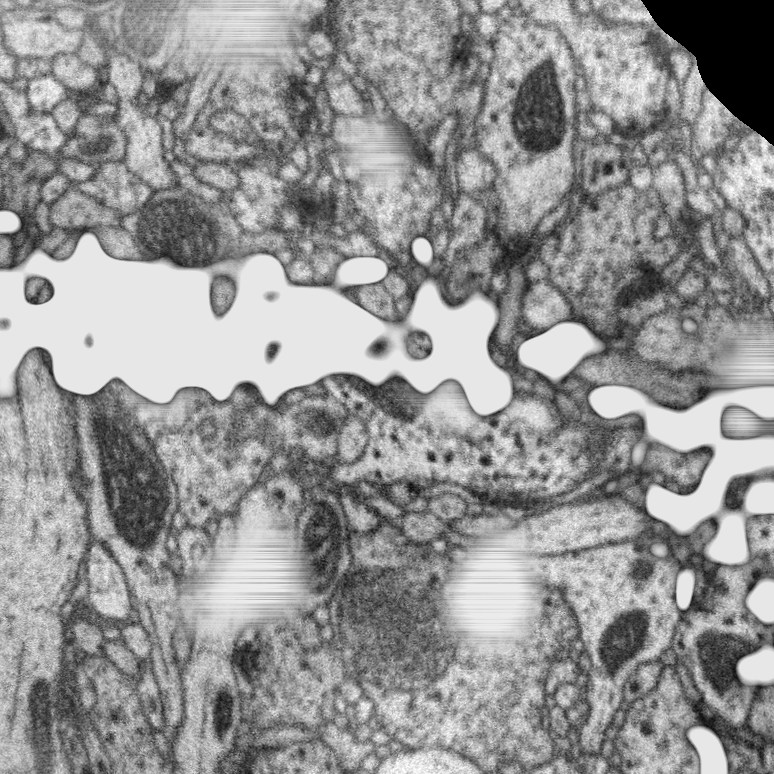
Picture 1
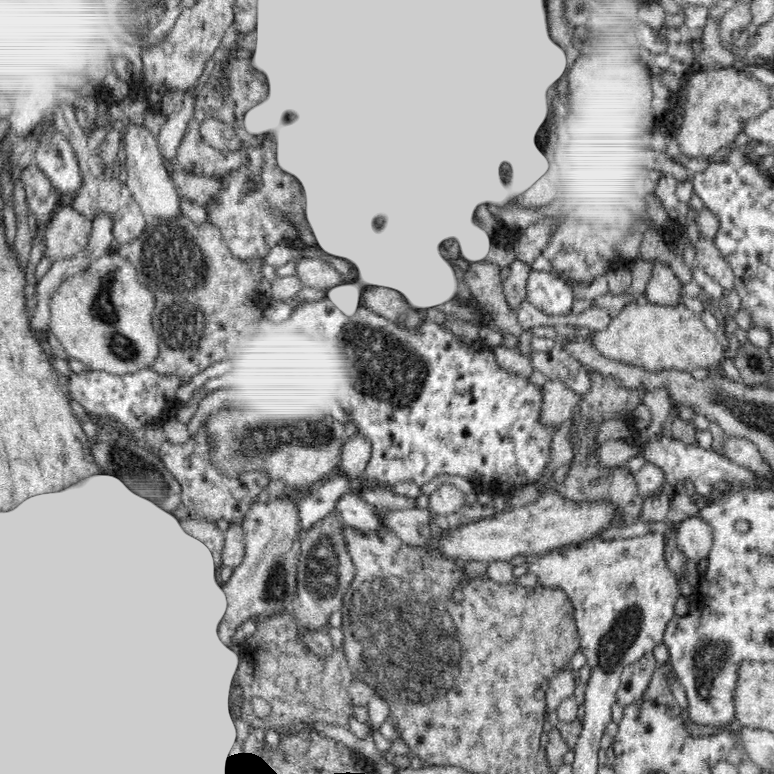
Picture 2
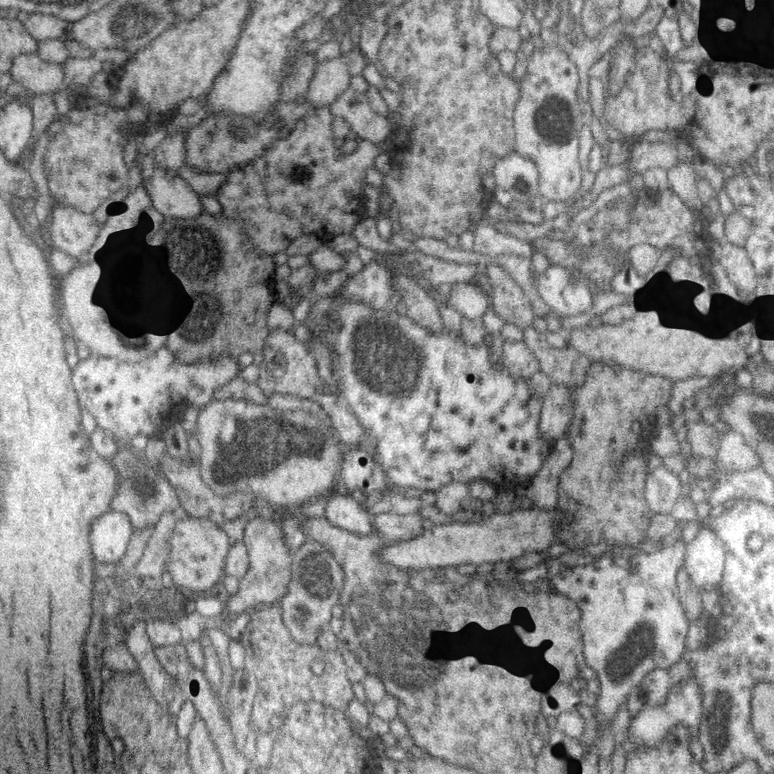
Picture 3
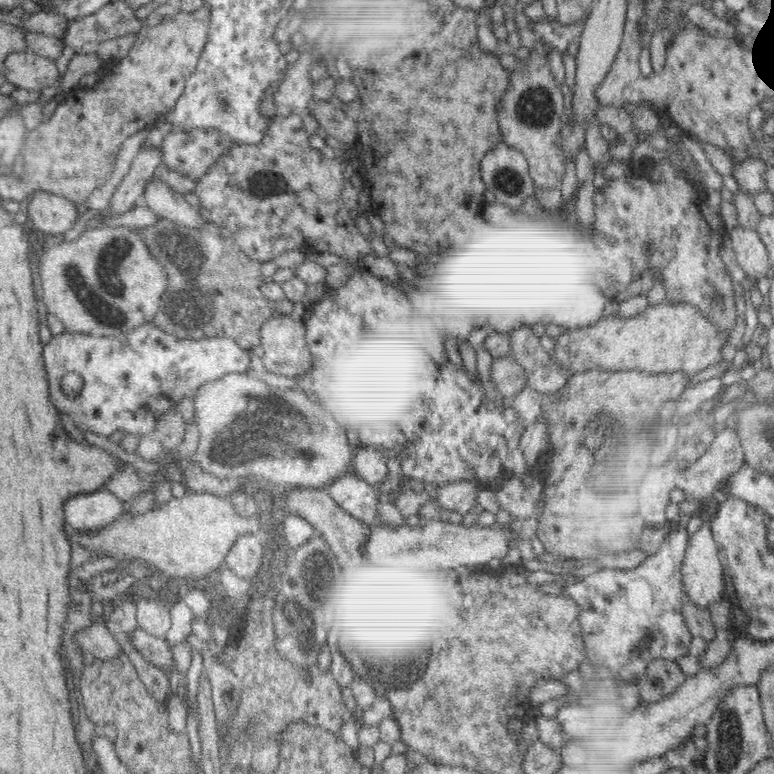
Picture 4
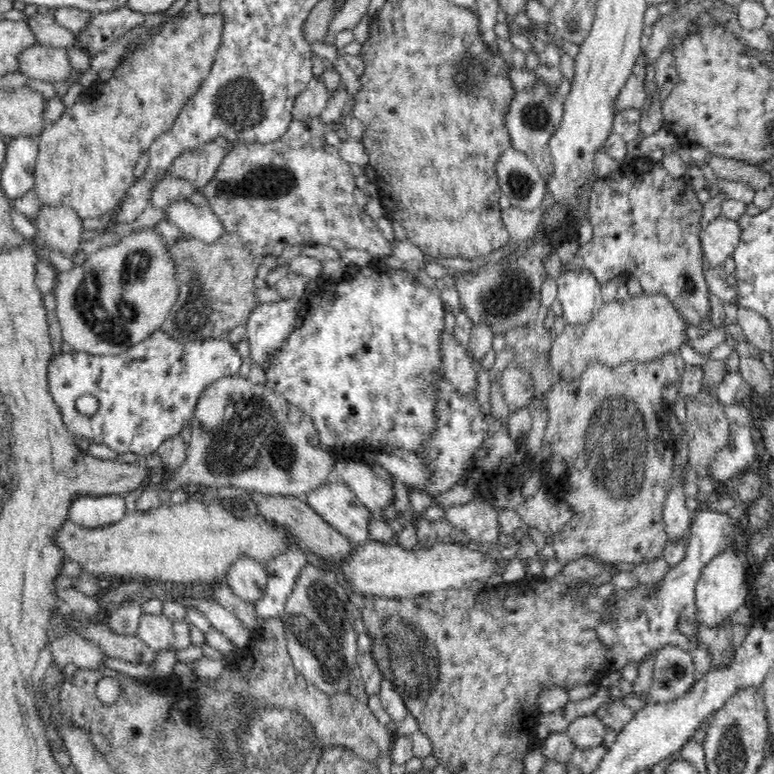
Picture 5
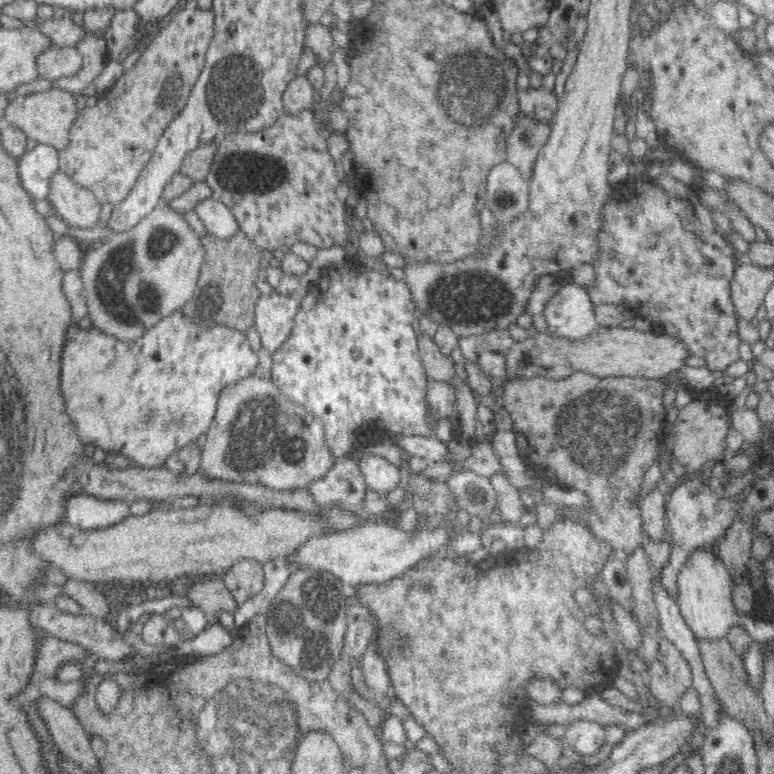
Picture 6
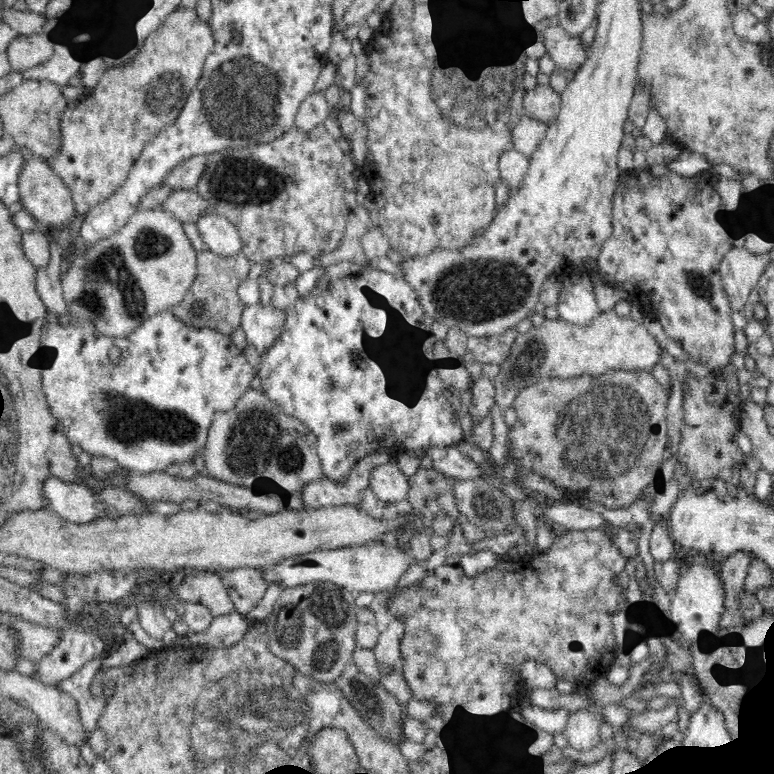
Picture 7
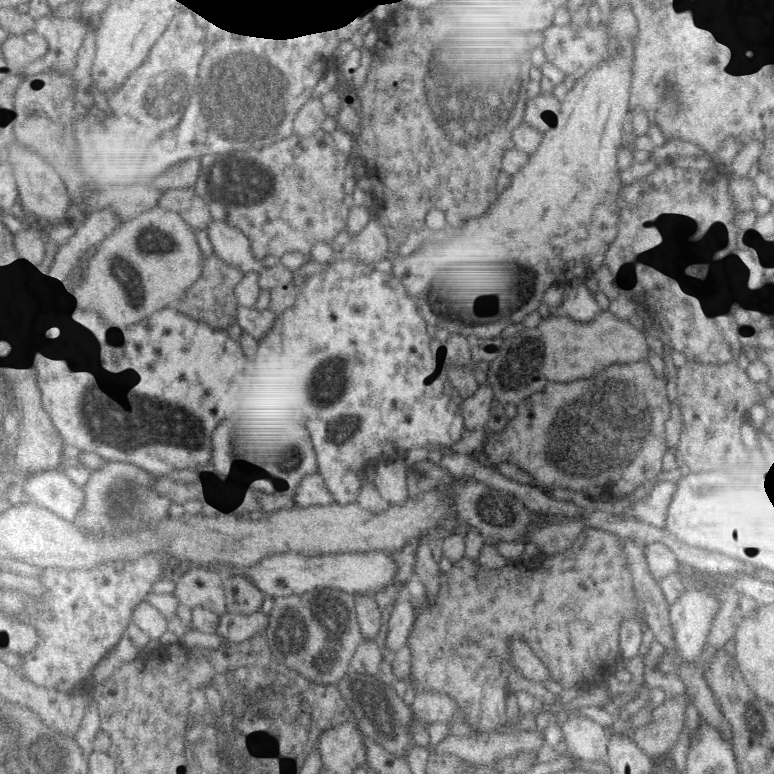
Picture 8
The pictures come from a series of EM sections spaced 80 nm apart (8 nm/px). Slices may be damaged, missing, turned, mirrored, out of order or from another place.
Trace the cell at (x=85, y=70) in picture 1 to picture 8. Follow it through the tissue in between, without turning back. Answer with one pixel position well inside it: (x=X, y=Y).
(x=20, y=51)

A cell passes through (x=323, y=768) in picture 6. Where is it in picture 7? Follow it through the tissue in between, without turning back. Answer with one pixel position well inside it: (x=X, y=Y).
(x=332, y=755)

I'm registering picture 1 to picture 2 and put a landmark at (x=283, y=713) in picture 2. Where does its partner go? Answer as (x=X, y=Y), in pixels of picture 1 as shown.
(x=277, y=720)

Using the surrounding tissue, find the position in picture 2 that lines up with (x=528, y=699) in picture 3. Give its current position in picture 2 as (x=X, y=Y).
(x=534, y=695)

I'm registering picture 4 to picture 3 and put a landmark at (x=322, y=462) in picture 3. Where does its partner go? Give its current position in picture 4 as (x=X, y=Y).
(x=337, y=445)

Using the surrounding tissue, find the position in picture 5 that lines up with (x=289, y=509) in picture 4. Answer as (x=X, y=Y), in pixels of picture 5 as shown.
(x=276, y=522)

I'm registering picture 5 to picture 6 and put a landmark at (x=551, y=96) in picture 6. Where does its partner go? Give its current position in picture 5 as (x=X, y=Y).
(x=554, y=83)

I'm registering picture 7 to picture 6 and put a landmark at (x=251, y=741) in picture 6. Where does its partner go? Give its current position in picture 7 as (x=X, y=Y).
(x=256, y=736)

